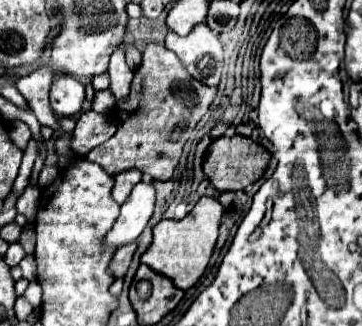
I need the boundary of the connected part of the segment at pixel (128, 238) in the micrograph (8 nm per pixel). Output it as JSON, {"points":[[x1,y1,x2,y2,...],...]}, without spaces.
{"points":[[139,182,133,192,129,194,129,198,121,204,121,214,115,220,115,226,107,232,107,238,103,238,103,246,125,246,127,242,135,242,139,238,139,234,143,232,143,228,147,226,151,214,155,208,155,188,149,182]]}

